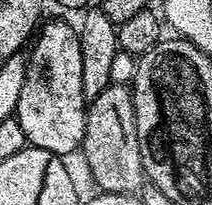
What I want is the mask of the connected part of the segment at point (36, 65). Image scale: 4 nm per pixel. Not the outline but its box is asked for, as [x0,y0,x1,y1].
[16,23,88,157]

